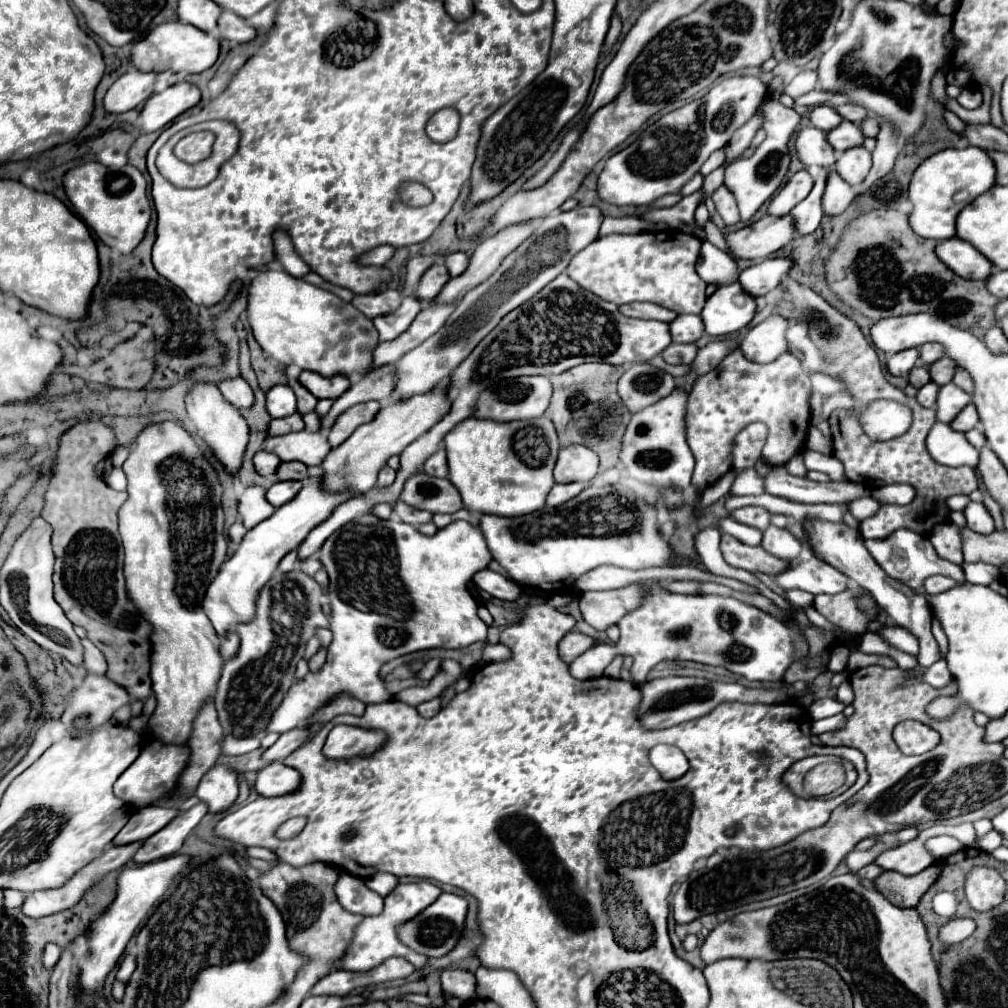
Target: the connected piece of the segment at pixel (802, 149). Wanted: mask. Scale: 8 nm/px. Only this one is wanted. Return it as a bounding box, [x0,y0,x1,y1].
[796,126,836,166]

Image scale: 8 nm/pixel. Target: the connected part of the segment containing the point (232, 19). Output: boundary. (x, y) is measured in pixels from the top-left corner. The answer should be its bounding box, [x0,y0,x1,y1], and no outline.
[218,12,254,42]

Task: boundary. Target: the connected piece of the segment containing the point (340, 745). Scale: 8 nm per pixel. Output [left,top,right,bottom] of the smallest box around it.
[322,726,386,760]

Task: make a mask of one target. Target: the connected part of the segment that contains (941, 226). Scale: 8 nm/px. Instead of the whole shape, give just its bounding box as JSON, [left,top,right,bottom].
[910,148,996,240]

